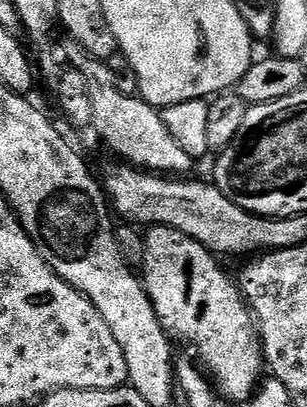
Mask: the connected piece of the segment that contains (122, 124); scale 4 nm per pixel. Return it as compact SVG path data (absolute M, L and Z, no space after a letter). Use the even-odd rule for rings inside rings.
M70 46L66 56L69 67L73 68L84 78L84 82L88 86L88 94L92 98L92 114L94 122L93 131L98 131L98 136L119 156L119 161L125 162L127 165L133 166L139 170L145 170L155 174L186 174L193 164L196 164L195 157L184 154L181 146L176 146L176 138L172 138L172 134L168 134L168 126L164 126L162 121L162 113L159 109L153 108L142 99L141 95L125 96L120 94L120 90L116 90L116 86L112 82L112 70L109 63L105 60L95 60L93 56L83 52L77 46Z

